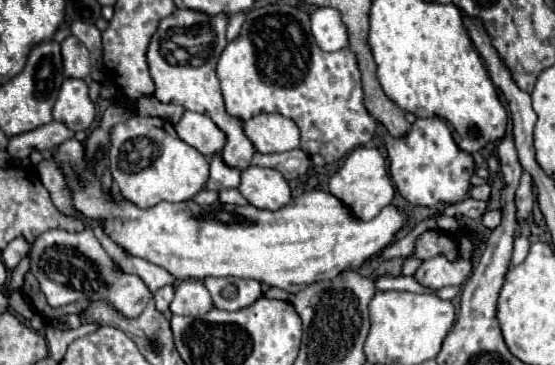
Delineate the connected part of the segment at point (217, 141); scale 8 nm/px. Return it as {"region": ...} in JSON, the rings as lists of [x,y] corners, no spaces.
{"region":[[[186,110],[182,120],[176,124],[176,132],[206,158],[220,154],[226,146],[226,134],[208,116],[198,112]]]}

